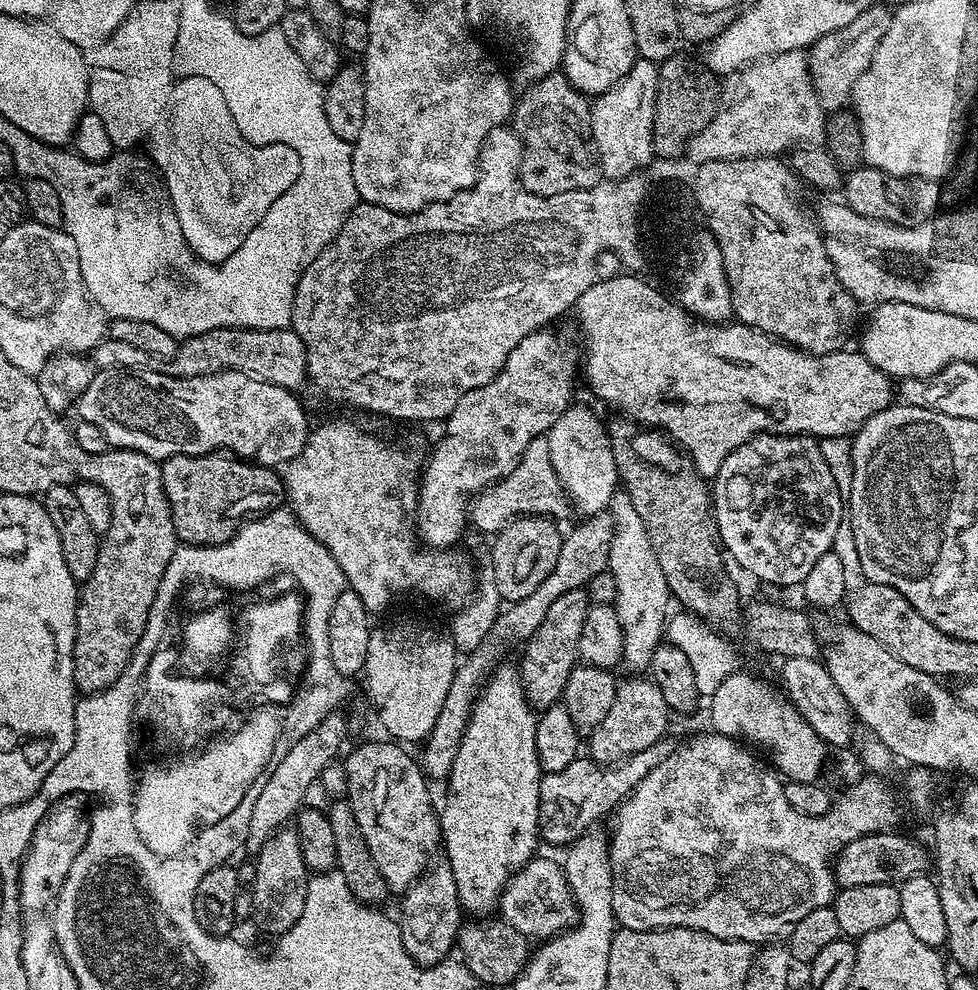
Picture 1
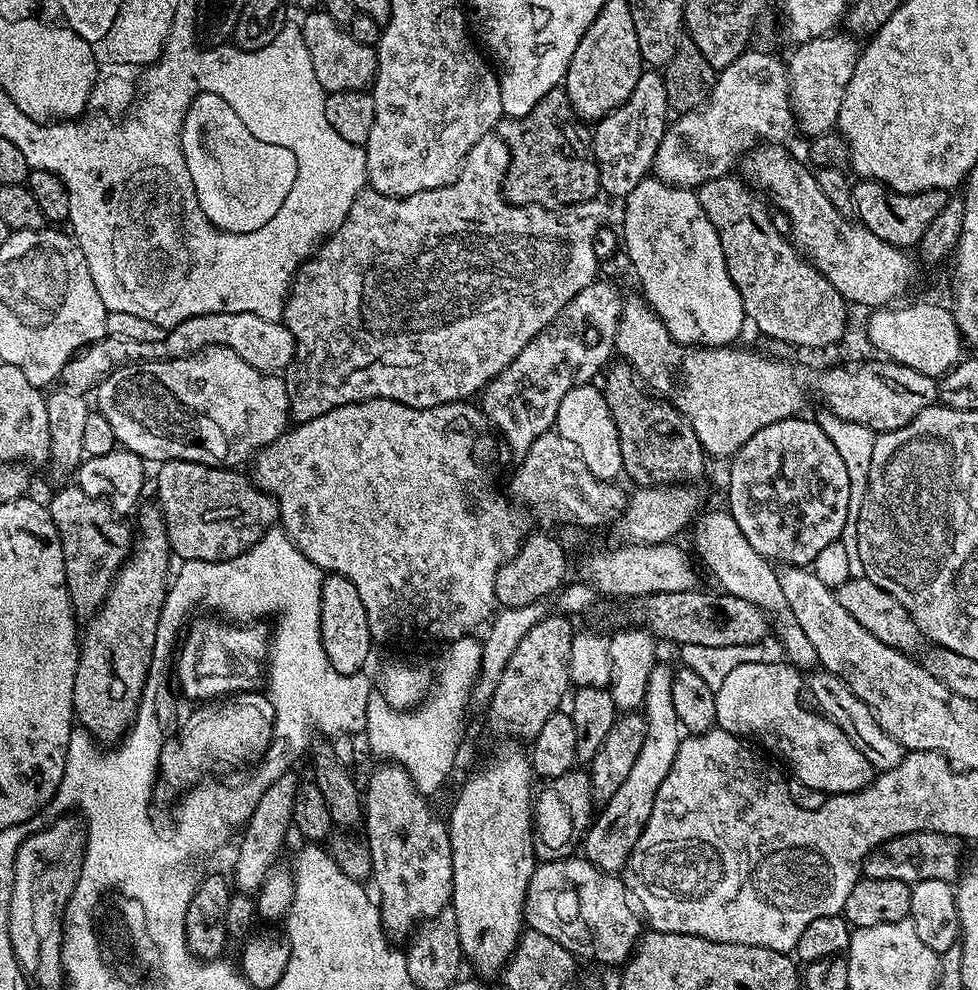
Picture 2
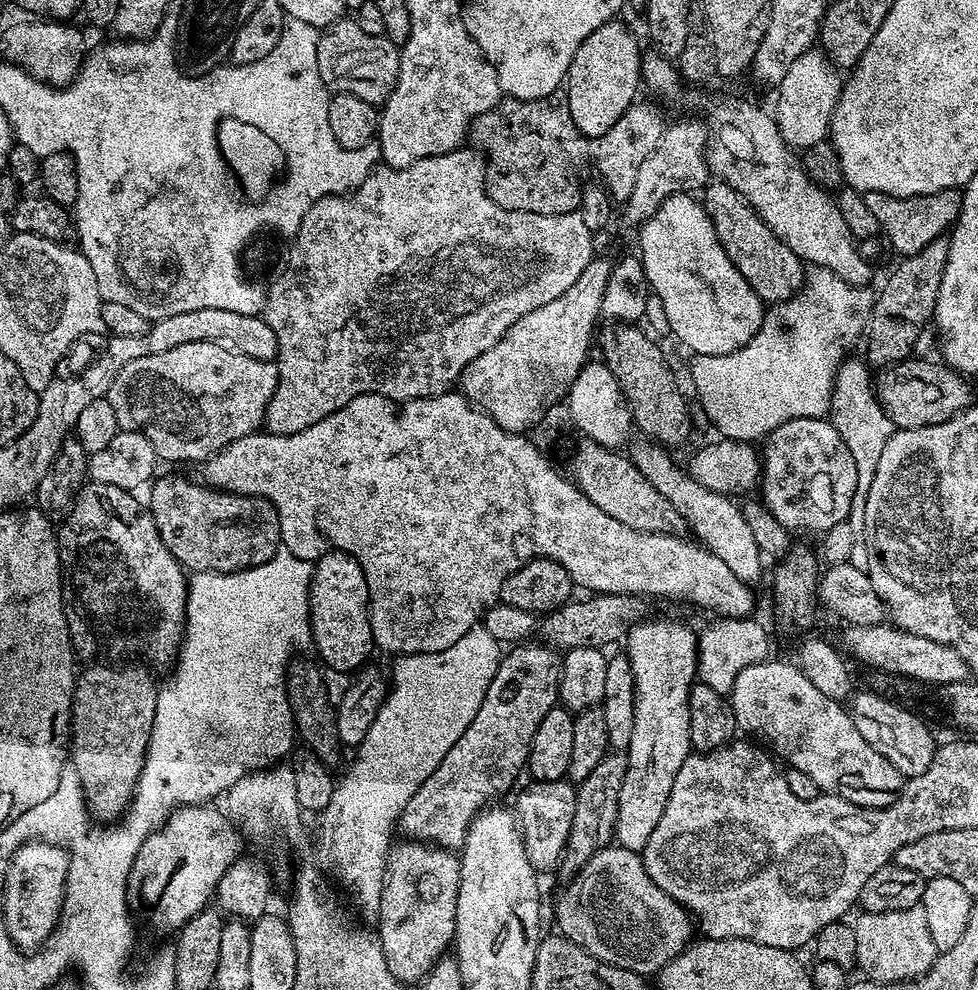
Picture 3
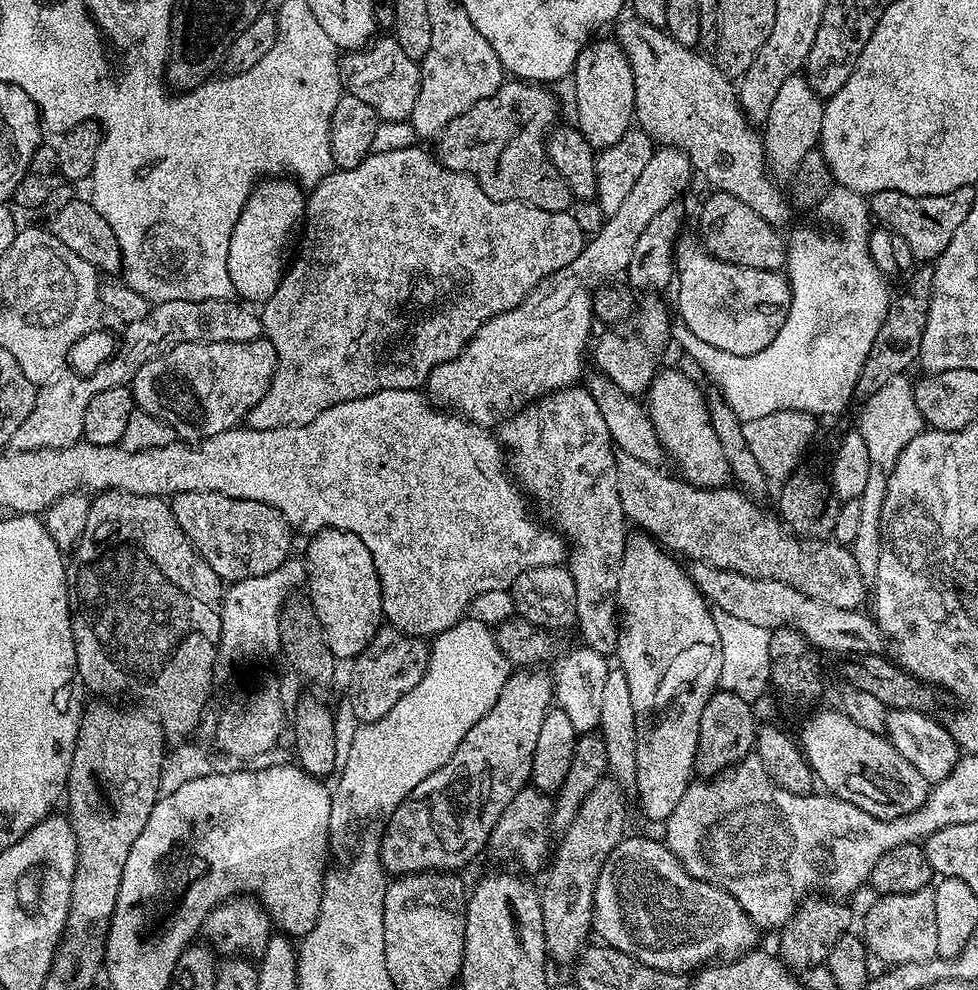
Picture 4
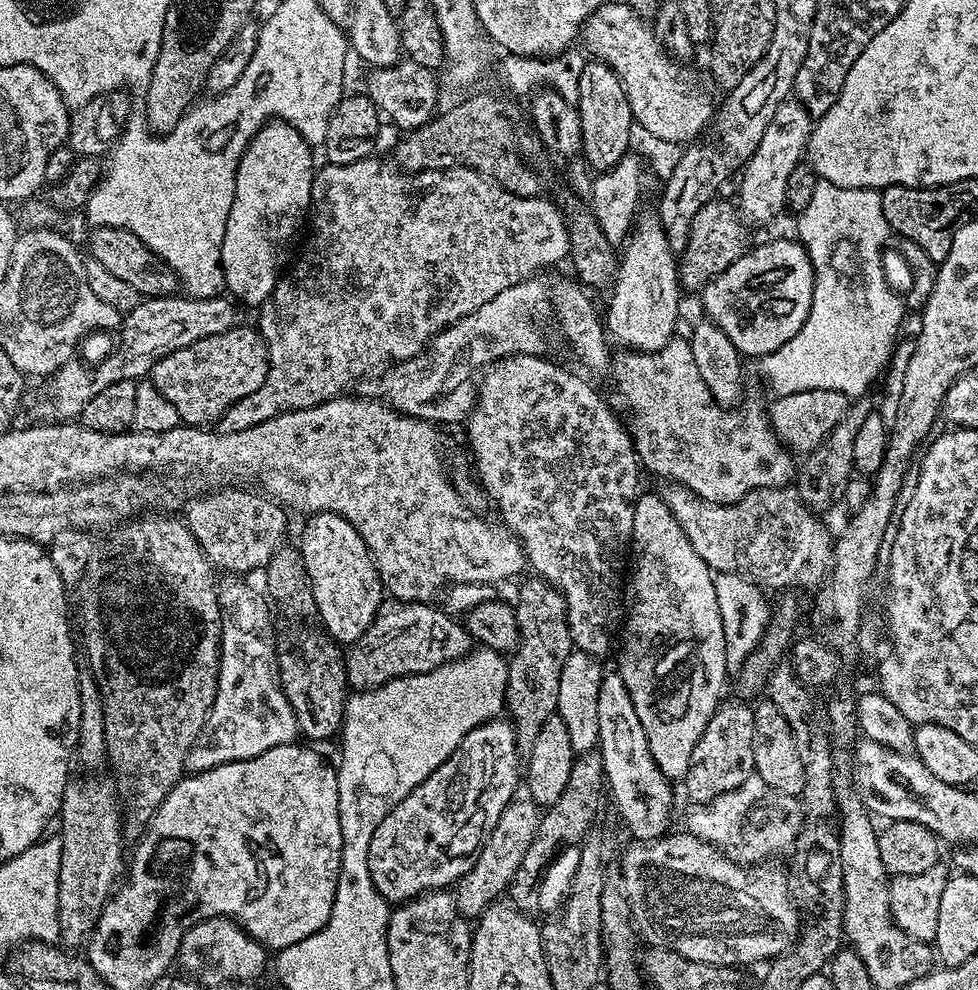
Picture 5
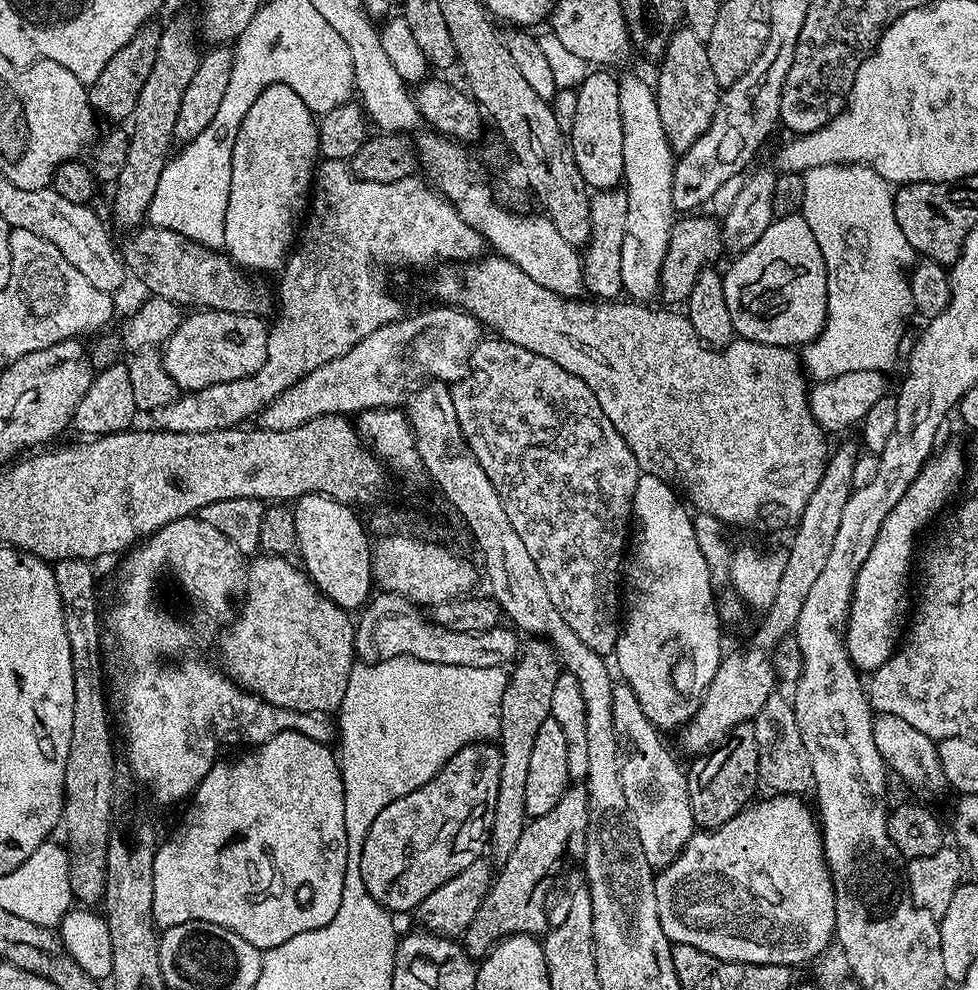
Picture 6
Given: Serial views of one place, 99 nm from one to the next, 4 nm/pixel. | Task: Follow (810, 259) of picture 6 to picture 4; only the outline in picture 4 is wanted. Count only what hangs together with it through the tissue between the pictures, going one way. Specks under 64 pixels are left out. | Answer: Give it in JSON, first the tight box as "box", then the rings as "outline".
{"box":[674,235,792,356],"outline":[[[681,235],[674,245],[674,288],[675,284],[676,308],[680,311],[679,323],[702,338],[702,342],[731,356],[758,354],[758,350],[766,350],[766,346],[774,342],[778,330],[782,330],[782,322],[786,322],[786,314],[792,301],[792,288],[783,271],[743,268],[719,260],[717,256],[709,256],[695,235]]]}

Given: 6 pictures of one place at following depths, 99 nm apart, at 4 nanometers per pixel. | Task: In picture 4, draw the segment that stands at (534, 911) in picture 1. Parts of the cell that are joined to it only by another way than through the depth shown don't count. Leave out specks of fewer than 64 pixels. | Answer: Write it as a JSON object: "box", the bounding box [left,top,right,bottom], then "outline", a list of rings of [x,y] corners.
{"box":[592,836,758,974],"outline":[[[631,836],[621,840],[606,858],[594,890],[592,926],[603,943],[622,954],[630,954],[630,958],[651,968],[681,974],[691,973],[721,958],[745,956],[757,947],[758,929],[736,905],[736,899],[730,893],[722,887],[710,886],[707,880],[691,876],[663,839]]]}

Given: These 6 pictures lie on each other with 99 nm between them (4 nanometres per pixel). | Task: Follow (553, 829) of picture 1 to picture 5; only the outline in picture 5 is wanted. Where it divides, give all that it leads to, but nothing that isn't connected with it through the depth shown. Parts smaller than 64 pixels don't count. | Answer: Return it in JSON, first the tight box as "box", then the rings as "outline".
{"box":[455,798,542,918],"outline":[[[531,798],[520,799],[513,799],[506,810],[502,810],[494,830],[476,855],[474,866],[455,885],[456,905],[465,918],[480,917],[490,905],[497,903],[507,893],[514,874],[518,874],[518,866],[522,866],[522,858],[526,858],[526,850],[530,850],[530,842],[534,842],[542,812]]]}

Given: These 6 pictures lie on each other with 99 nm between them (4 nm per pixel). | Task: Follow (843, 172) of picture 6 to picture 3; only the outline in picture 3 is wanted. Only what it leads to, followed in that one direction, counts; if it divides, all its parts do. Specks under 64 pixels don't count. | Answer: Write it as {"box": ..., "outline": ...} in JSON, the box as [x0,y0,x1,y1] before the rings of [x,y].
{"box":[688,266,873,442],"outline":[[[815,266],[807,269],[802,290],[791,300],[773,307],[764,317],[764,325],[746,346],[725,356],[693,355],[688,372],[700,395],[700,404],[708,420],[728,442],[763,441],[774,429],[792,419],[827,417],[831,406],[836,371],[853,350],[856,339],[865,335],[872,315],[873,293],[864,286],[847,284],[830,270]]]}

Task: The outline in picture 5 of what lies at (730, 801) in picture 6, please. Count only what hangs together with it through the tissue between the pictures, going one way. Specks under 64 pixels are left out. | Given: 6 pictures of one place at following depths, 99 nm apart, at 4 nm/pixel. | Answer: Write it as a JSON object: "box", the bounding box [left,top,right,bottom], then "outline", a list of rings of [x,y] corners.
{"box":[682,699,755,805],"outline":[[[725,699],[716,708],[710,722],[706,722],[706,730],[702,738],[698,738],[698,746],[694,746],[688,773],[682,781],[682,787],[688,791],[693,805],[708,804],[722,794],[733,792],[755,773],[752,709],[751,703],[743,704],[740,700]]]}

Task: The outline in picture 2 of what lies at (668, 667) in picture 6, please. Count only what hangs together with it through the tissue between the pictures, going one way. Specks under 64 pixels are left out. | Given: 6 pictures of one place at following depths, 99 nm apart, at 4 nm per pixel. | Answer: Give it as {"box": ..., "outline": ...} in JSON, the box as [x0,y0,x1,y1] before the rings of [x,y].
{"box":[582,662,682,874],"outline":[[[664,662],[657,663],[650,674],[650,682],[646,686],[646,698],[642,715],[646,723],[646,742],[642,742],[642,750],[638,750],[638,758],[631,768],[626,782],[614,790],[614,798],[610,798],[595,813],[588,825],[588,831],[582,837],[582,852],[589,862],[598,868],[613,874],[619,873],[628,863],[628,856],[638,842],[638,838],[654,808],[654,798],[658,794],[658,786],[662,786],[662,778],[670,772],[674,762],[674,754],[678,754],[678,746],[682,739],[682,725],[674,710],[674,694],[672,693],[673,669],[667,668]]]}

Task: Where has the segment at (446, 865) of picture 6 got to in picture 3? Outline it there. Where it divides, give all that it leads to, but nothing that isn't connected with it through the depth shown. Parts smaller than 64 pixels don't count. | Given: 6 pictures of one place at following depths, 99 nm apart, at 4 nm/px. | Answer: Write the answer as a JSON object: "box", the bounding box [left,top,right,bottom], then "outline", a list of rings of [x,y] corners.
{"box":[398,642,562,850],"outline":[[[524,642],[513,647],[512,652],[503,657],[500,669],[494,674],[490,686],[486,690],[486,698],[482,706],[478,706],[478,714],[466,726],[462,738],[450,746],[446,758],[422,782],[422,786],[406,802],[398,821],[399,831],[407,839],[415,840],[422,844],[430,844],[437,848],[449,850],[463,849],[464,839],[474,822],[474,818],[480,815],[485,808],[493,803],[492,800],[499,792],[508,792],[516,784],[520,772],[525,771],[530,754],[530,746],[534,742],[534,730],[538,730],[538,722],[550,714],[550,710],[557,707],[560,698],[560,675],[562,674],[562,656],[555,648],[547,647],[543,643]]]}

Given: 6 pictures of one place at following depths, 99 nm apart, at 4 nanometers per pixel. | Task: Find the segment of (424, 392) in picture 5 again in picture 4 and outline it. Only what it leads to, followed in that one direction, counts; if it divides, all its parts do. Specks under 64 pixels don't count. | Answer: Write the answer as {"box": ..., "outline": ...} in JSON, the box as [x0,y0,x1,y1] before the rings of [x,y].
{"box":[426,147,694,426],"outline":[[[661,147],[653,151],[650,162],[642,169],[638,182],[626,194],[622,206],[614,210],[614,214],[607,217],[604,225],[596,232],[596,237],[585,243],[580,256],[574,258],[572,264],[567,264],[540,284],[518,306],[509,312],[492,316],[476,331],[476,335],[465,343],[463,350],[454,359],[434,366],[428,375],[426,385],[427,395],[433,404],[451,410],[457,416],[471,420],[474,424],[496,426],[505,418],[513,415],[517,410],[526,409],[533,402],[539,401],[541,396],[550,392],[557,392],[559,388],[571,388],[577,383],[580,371],[584,368],[584,351],[589,351],[588,335],[592,332],[594,317],[592,315],[592,294],[594,283],[601,278],[616,278],[616,275],[627,273],[629,264],[632,263],[634,246],[638,246],[638,238],[642,230],[658,210],[666,210],[666,206],[677,203],[679,192],[684,191],[694,177],[694,169],[690,158],[681,148]]]}

